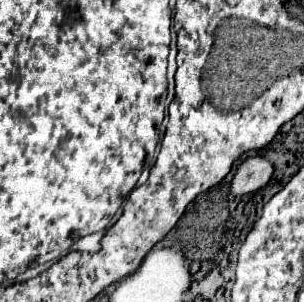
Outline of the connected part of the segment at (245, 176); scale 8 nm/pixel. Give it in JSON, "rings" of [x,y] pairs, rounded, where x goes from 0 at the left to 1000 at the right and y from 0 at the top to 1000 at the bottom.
{"rings":[[[822,520],[809,526],[757,613],[757,632],[770,646],[809,646],[862,626],[901,579],[901,546],[875,520]]]}

